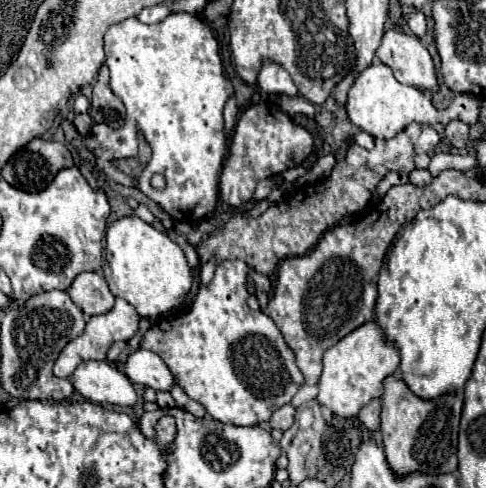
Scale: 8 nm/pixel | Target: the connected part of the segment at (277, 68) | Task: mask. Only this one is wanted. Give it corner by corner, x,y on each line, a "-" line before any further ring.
264,64
258,76
258,86
266,94
286,94
286,96
298,96
298,88
290,74
280,64

